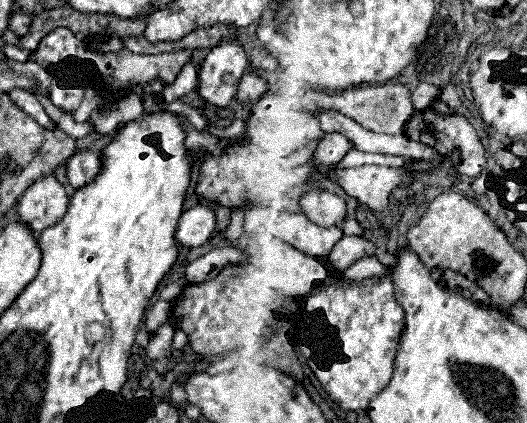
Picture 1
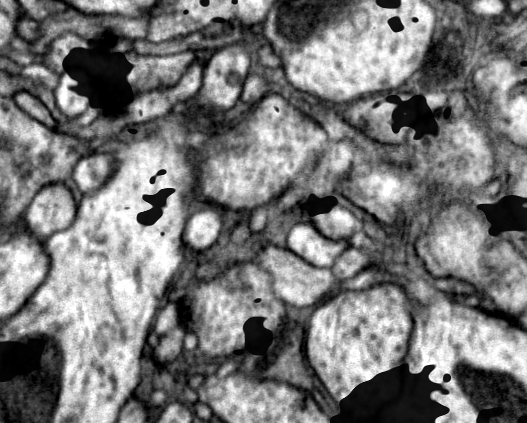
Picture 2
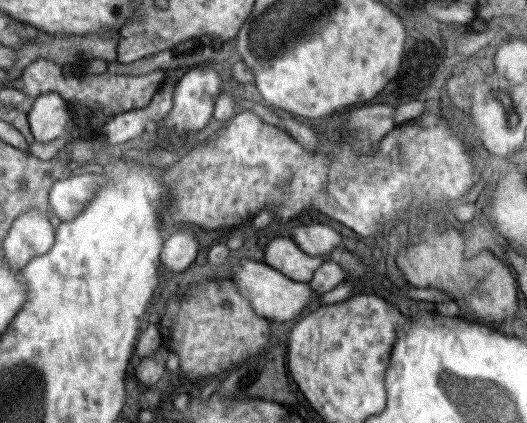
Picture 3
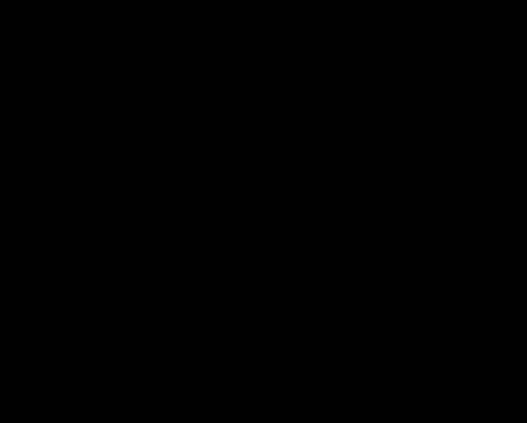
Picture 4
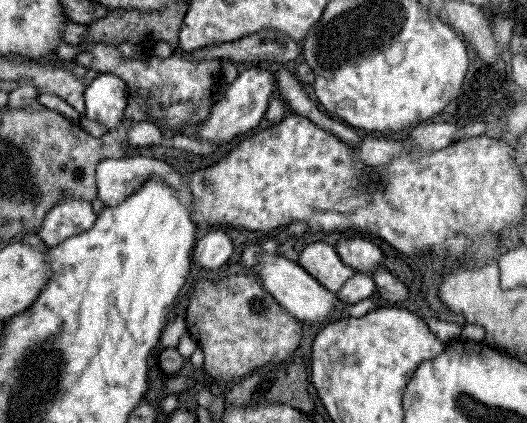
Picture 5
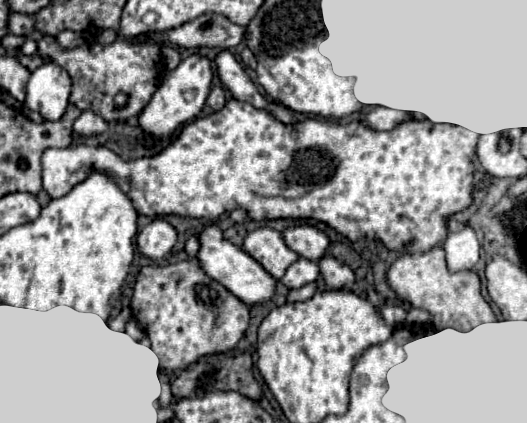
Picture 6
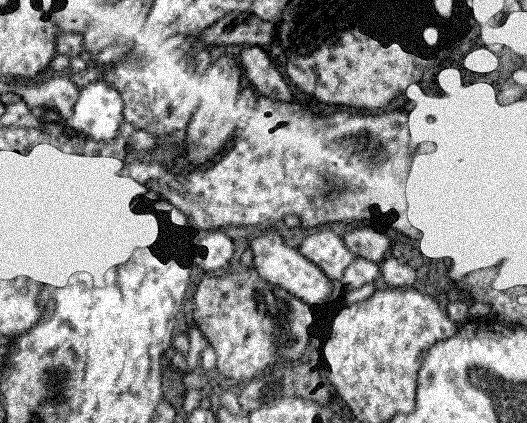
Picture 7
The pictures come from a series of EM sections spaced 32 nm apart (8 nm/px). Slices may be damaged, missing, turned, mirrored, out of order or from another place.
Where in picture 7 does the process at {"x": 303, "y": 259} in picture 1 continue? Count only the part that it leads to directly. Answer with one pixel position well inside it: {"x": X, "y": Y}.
{"x": 281, "y": 266}

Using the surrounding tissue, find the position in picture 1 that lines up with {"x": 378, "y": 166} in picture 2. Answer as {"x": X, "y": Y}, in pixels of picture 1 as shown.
{"x": 373, "y": 156}

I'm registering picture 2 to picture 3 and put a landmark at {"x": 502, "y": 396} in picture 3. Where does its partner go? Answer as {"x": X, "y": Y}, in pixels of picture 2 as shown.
{"x": 518, "y": 389}

